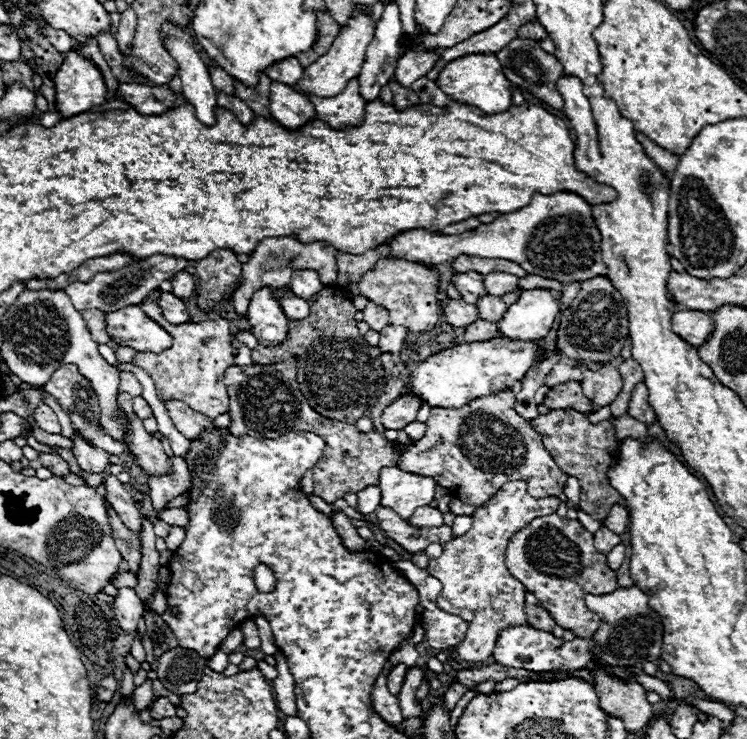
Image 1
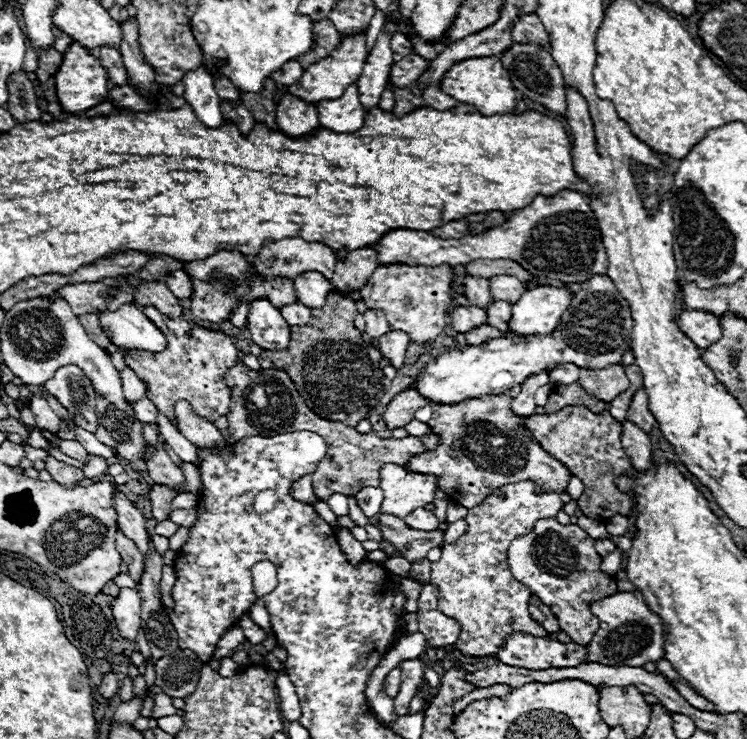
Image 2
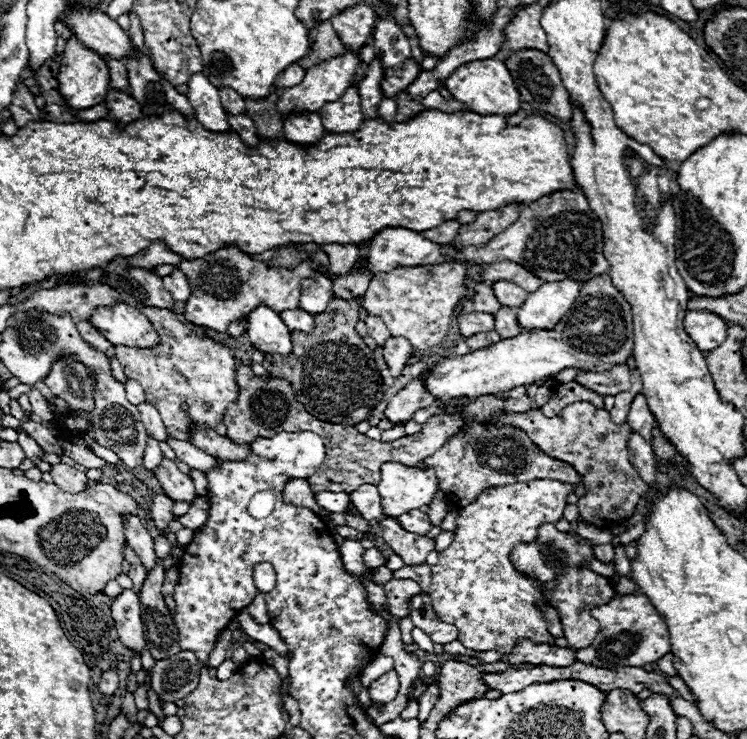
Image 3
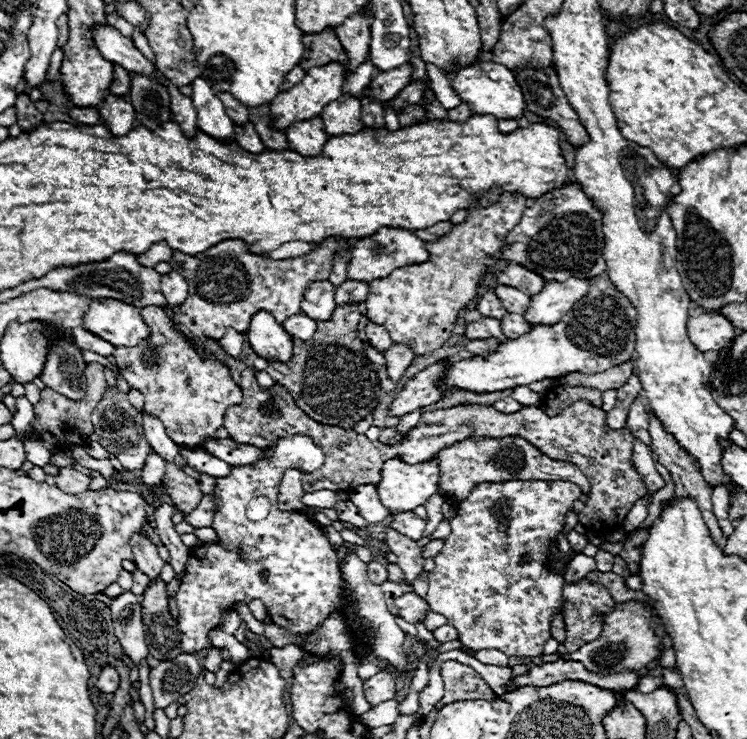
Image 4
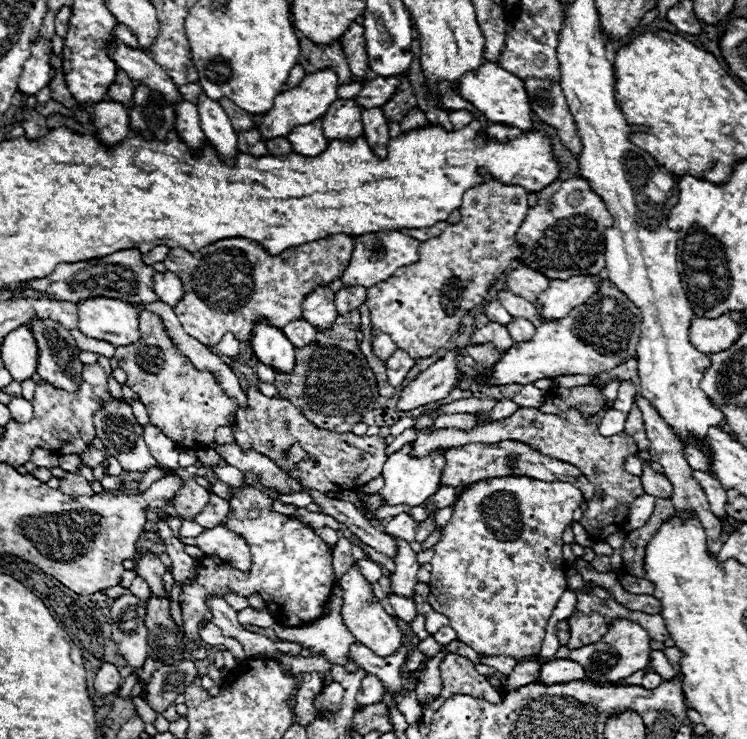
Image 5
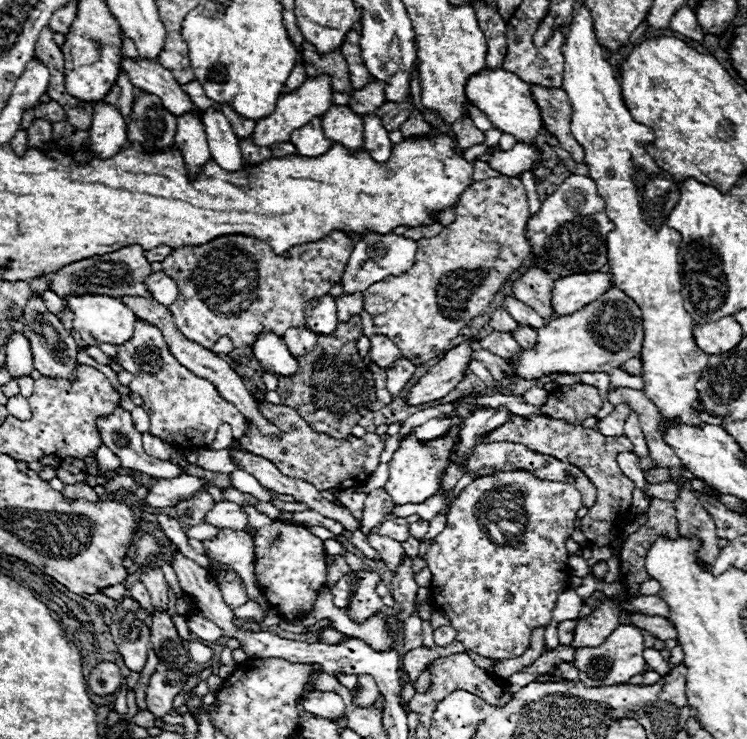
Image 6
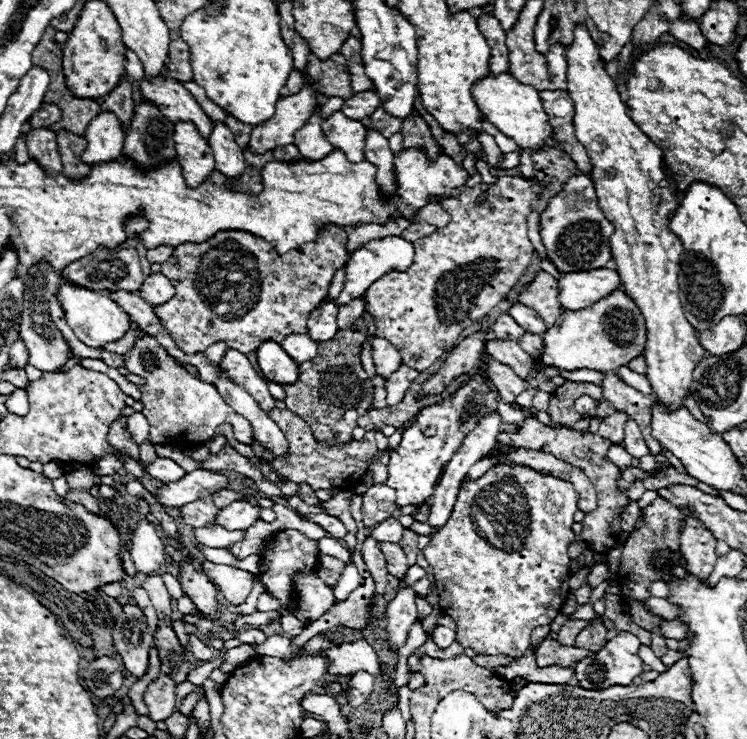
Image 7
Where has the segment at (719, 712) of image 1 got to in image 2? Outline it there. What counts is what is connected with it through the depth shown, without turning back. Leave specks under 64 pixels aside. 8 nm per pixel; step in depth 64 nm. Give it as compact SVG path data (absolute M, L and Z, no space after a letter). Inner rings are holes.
M676 682L676 690L694 706L694 708L702 708L704 712L708 710L708 712L716 712L714 710L714 704L712 702L708 702L708 700L704 700L700 694L696 694L690 686L686 686L686 684L680 684L680 682Z

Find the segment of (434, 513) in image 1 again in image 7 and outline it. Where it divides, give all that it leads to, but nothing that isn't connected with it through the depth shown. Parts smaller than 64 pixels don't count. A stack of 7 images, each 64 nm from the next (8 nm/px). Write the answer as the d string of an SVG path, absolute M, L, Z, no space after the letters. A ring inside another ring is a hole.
M386 518L384 522L368 530L368 534L380 542L400 542L402 532L404 532L404 526L396 518Z

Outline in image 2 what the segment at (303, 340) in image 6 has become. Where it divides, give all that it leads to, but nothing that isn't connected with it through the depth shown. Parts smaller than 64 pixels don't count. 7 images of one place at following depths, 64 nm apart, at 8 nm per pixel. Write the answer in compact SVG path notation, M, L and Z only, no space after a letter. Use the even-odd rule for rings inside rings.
M298 300L292 304L286 304L284 308L280 308L280 312L284 314L284 320L290 326L298 326L298 324L306 324L310 320L310 310L304 308L304 304L300 304Z

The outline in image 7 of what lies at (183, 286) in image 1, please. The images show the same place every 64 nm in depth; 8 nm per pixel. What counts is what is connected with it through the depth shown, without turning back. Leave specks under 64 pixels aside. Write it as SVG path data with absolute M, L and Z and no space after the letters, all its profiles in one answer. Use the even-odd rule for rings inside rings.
M150 274L144 284L142 284L142 290L140 290L140 296L144 300L148 300L150 304L154 306L160 306L168 300L172 300L172 296L176 294L176 288L172 286L172 282L164 276L164 274Z

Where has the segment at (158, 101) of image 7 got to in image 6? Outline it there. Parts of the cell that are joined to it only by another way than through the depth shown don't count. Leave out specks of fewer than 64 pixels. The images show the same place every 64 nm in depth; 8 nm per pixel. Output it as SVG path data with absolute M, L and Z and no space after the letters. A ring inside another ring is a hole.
M122 56L122 70L130 76L132 84L138 90L156 94L162 100L164 108L168 108L174 116L182 116L184 112L194 108L188 94L172 78L172 72L162 68L158 62L152 62L148 58L134 60L128 56Z

